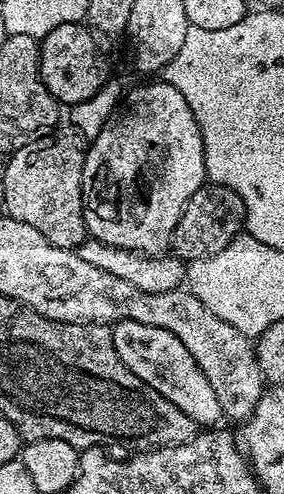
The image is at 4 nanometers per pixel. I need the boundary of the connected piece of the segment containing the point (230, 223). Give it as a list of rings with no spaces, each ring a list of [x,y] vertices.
[[[205,182],[184,206],[182,217],[178,217],[178,225],[172,234],[171,250],[185,261],[201,259],[230,245],[230,241],[234,241],[244,230],[242,199],[232,189],[226,189],[217,183]]]

